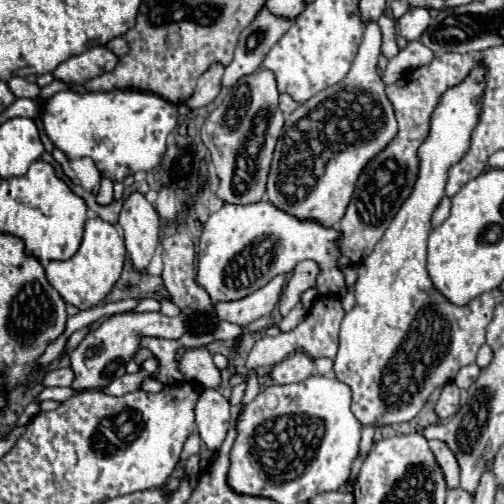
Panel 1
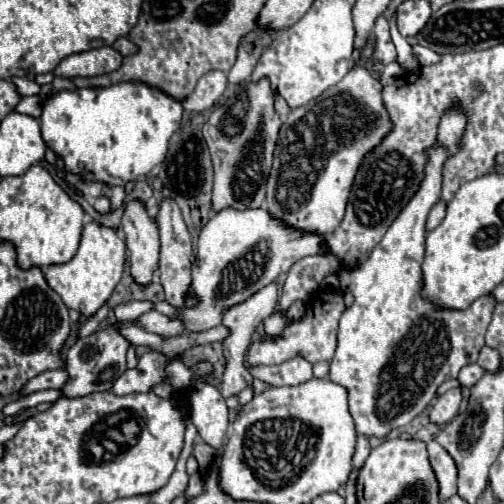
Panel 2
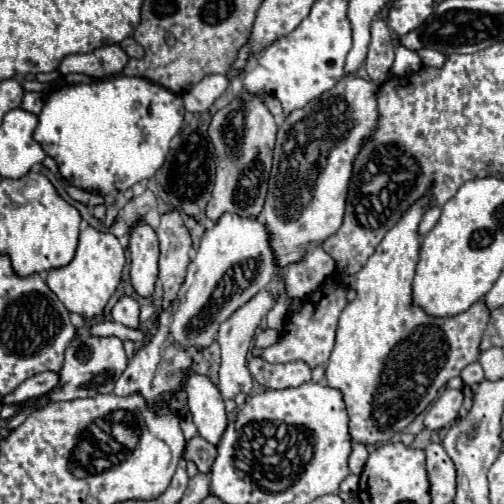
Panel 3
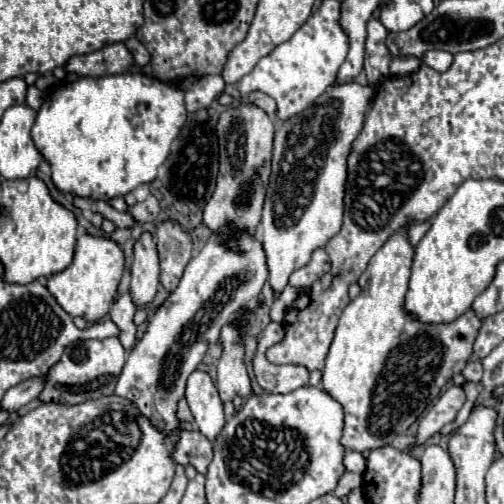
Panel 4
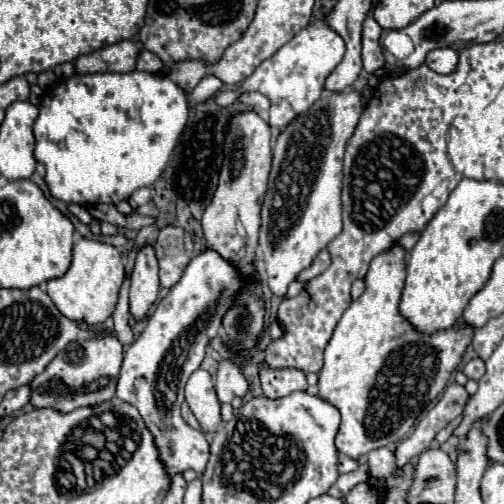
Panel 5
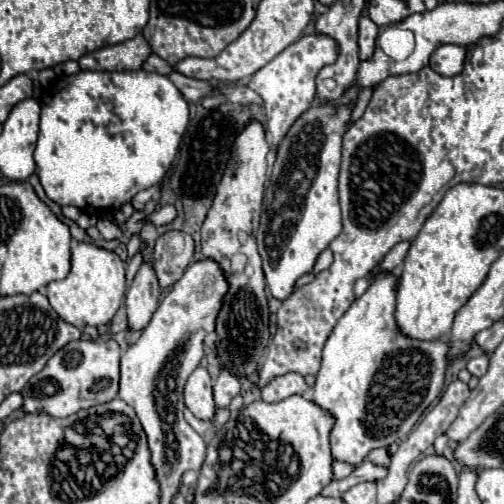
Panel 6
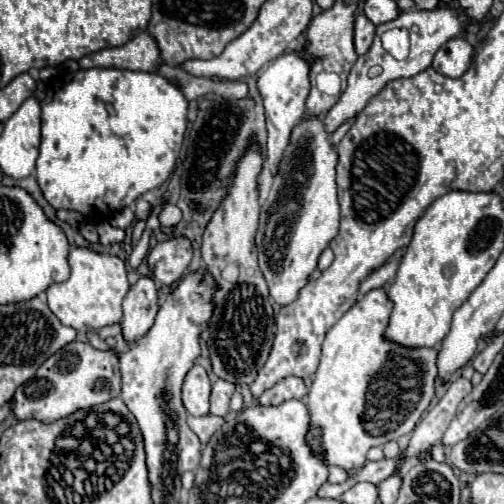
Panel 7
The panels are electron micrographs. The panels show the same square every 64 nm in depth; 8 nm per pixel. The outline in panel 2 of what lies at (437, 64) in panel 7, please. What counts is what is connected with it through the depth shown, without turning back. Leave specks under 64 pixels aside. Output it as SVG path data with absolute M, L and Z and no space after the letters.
M412 40L412 54L414 58L420 62L420 66L428 66L428 64L434 64L436 60L440 60L440 56L436 52L432 52L430 48L424 48L420 46L418 42Z

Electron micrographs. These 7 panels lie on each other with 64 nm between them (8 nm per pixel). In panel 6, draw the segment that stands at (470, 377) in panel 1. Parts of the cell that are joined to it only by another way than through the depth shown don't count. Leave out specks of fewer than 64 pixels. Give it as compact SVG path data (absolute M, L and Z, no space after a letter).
M480 354L480 356L472 358L472 360L468 362L466 370L468 370L472 376L482 378L482 376L484 376L484 372L488 370L488 356L486 356L486 354Z

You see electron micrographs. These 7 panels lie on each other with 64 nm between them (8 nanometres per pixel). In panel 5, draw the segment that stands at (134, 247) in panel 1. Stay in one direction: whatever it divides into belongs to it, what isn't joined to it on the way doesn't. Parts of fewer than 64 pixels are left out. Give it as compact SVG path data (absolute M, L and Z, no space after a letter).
M150 244L138 248L136 264L132 270L132 284L130 284L130 312L140 322L148 316L152 304L158 298L158 262L154 248Z

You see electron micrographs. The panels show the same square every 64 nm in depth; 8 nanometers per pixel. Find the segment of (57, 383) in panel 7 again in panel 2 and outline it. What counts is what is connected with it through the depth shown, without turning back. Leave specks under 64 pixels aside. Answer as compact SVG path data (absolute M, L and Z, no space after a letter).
M114 322L86 338L78 338L76 344L68 350L66 358L66 370L70 374L68 384L62 388L64 396L76 398L76 396L88 396L92 392L106 392L112 388L118 376L126 370L126 352L130 348L130 342L120 334L122 322Z

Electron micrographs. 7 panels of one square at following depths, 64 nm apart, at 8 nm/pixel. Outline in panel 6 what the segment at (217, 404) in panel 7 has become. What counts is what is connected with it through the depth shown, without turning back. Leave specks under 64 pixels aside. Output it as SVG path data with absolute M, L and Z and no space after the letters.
M224 368L220 372L220 376L216 378L216 382L214 382L214 402L216 402L216 408L228 406L230 400L232 400L232 394L240 394L240 390L242 390L240 378Z

